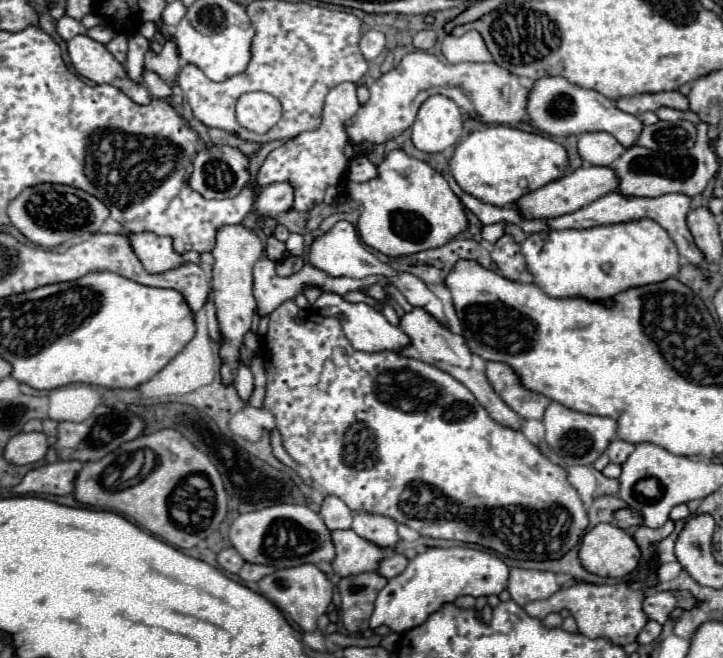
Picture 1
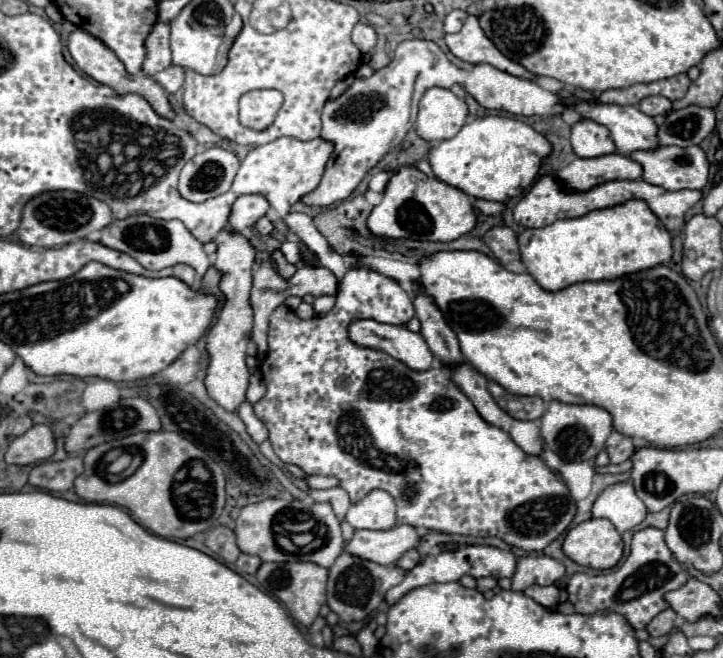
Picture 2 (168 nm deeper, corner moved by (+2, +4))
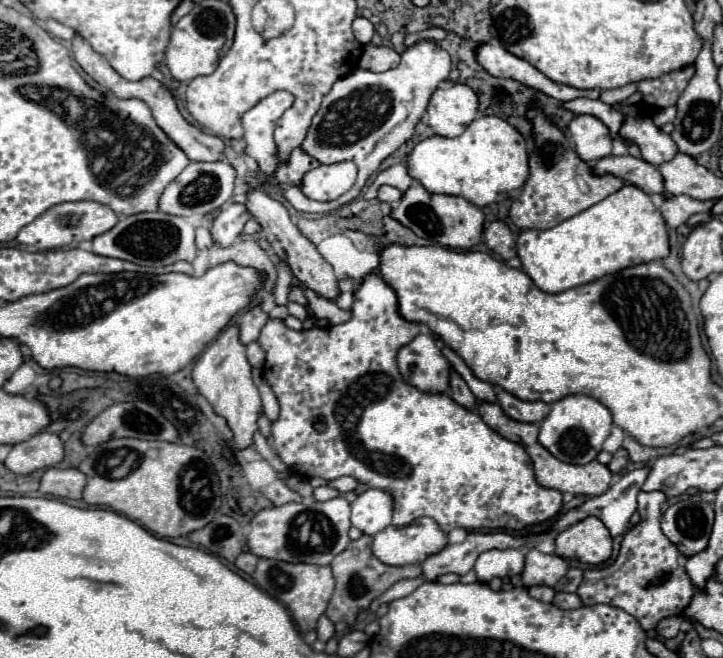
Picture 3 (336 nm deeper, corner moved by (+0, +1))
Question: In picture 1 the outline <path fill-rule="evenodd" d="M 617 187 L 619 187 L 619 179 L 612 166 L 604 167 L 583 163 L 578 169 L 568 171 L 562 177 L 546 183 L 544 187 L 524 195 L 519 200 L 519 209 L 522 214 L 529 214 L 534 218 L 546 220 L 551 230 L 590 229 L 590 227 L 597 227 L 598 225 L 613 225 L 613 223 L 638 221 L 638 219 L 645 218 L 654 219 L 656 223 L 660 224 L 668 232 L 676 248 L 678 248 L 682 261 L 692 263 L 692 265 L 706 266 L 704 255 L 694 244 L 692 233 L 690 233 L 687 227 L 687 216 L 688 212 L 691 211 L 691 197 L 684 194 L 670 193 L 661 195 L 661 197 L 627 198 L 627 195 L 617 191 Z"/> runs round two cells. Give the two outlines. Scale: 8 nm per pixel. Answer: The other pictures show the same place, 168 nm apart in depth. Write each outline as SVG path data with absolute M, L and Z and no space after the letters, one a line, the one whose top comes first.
M583 163L578 169L568 171L562 177L546 183L544 187L524 195L519 200L519 209L522 214L529 214L534 218L544 220L560 217L560 215L574 213L574 211L586 207L592 201L596 201L596 199L617 190L617 187L619 187L619 179L612 166L604 167Z
M614 190L596 201L592 201L586 207L574 211L574 213L566 213L560 217L546 219L546 223L551 230L565 229L590 229L598 225L613 225L613 223L625 223L628 221L638 221L638 219L654 219L663 229L668 232L672 241L678 248L678 253L682 261L692 263L692 265L706 266L702 251L694 244L692 233L687 227L688 212L691 211L692 198L684 194L666 194L661 197L642 197L627 198L620 191Z

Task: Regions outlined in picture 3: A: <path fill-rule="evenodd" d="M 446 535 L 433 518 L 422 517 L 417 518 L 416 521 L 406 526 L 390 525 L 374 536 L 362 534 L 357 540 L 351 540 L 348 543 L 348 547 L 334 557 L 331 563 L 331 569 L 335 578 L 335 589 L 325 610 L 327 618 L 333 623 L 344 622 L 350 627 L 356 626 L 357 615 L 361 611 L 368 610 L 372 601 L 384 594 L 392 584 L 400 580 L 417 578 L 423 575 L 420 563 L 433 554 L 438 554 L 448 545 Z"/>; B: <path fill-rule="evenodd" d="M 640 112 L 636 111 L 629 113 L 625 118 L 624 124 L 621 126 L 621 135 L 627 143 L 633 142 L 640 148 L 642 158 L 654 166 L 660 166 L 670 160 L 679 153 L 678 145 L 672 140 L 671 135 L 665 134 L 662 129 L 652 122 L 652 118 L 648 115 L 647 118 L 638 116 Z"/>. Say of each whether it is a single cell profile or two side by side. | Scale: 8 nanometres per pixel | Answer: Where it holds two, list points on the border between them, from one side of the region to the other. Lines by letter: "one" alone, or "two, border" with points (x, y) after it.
A: two, border (373, 536), (370, 549), (381, 561), (389, 565), (419, 563)
B: one

